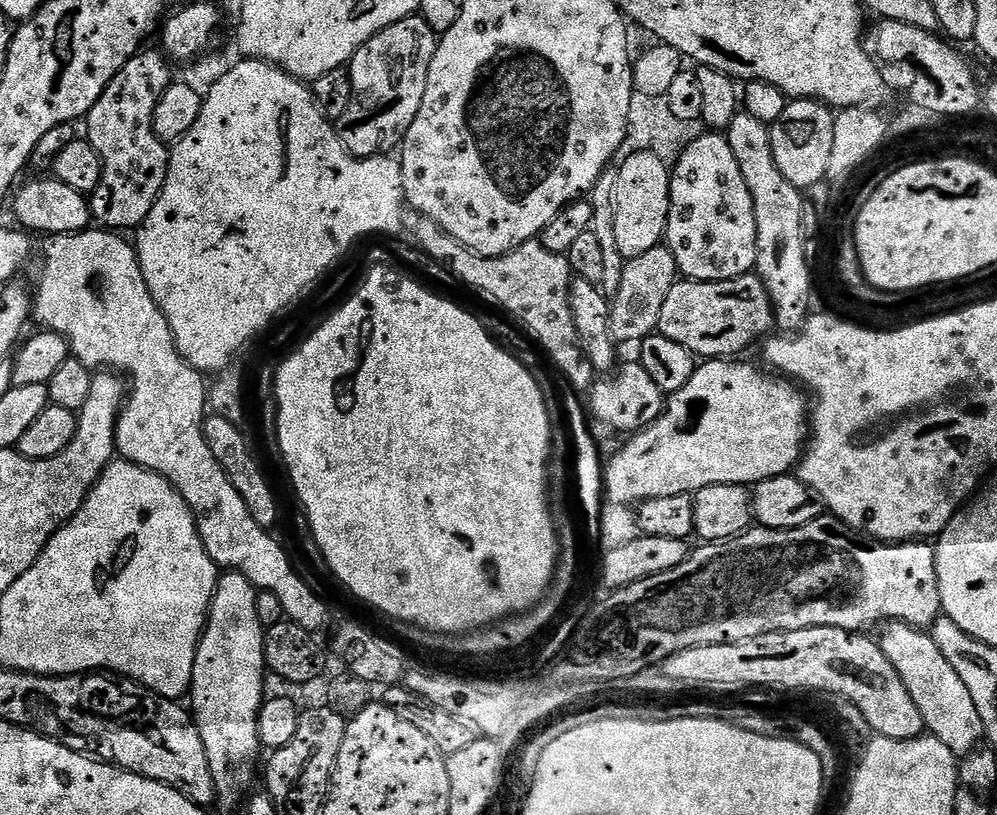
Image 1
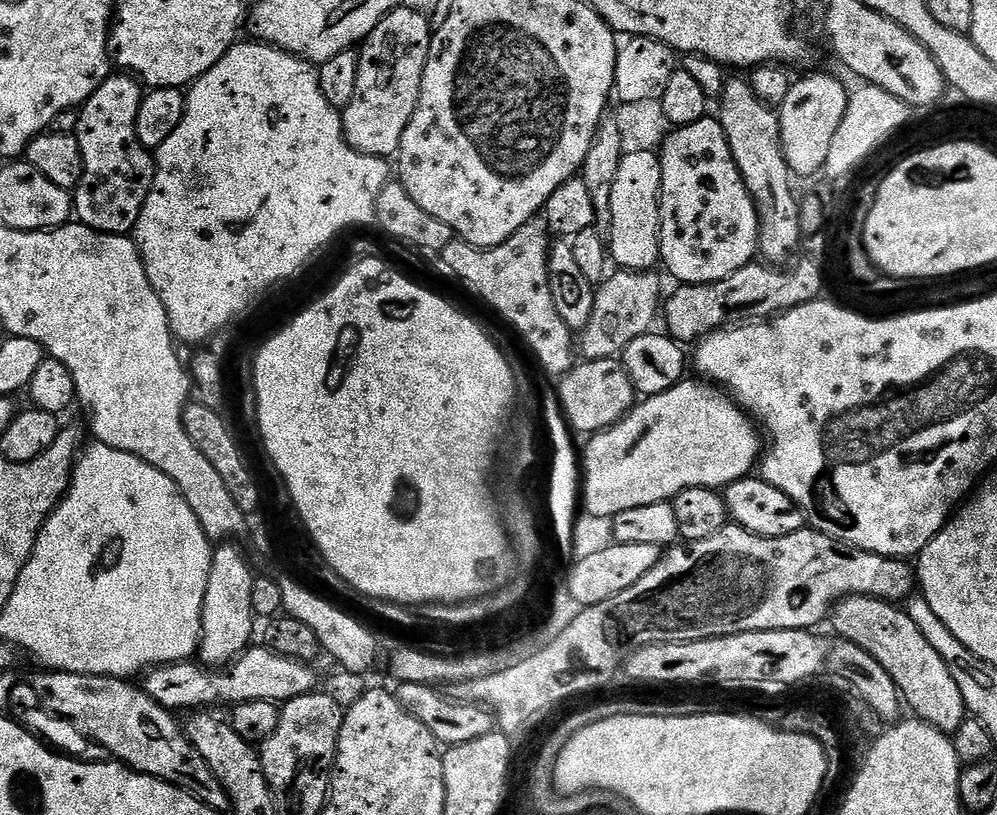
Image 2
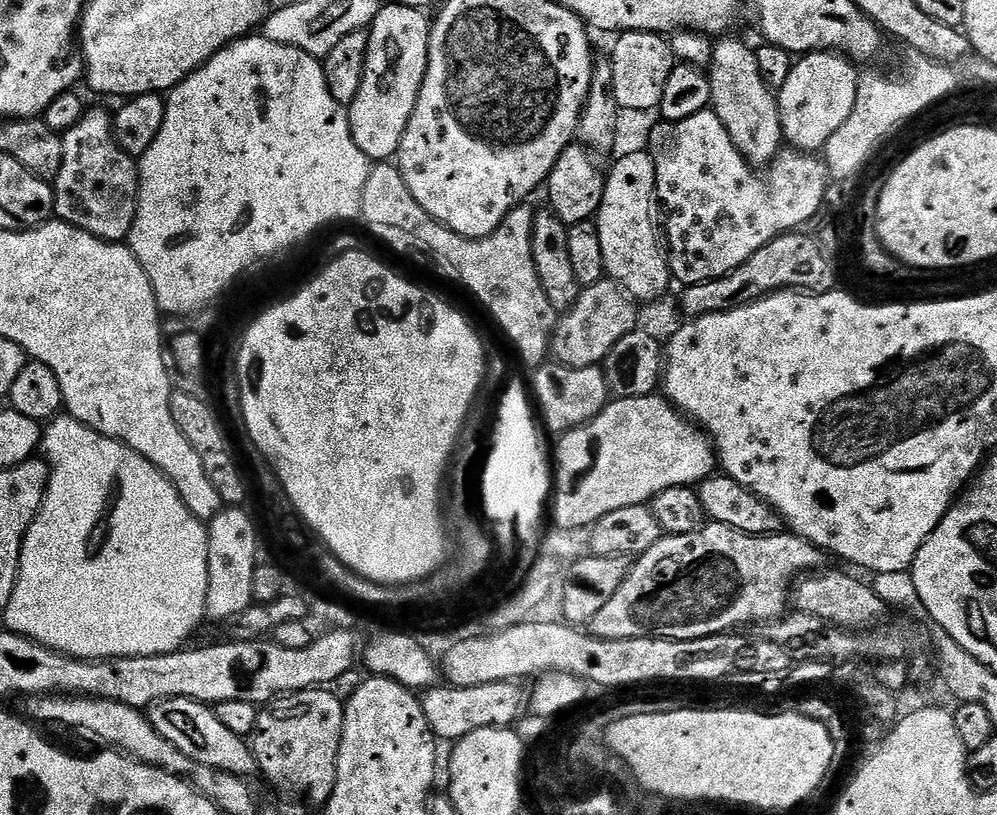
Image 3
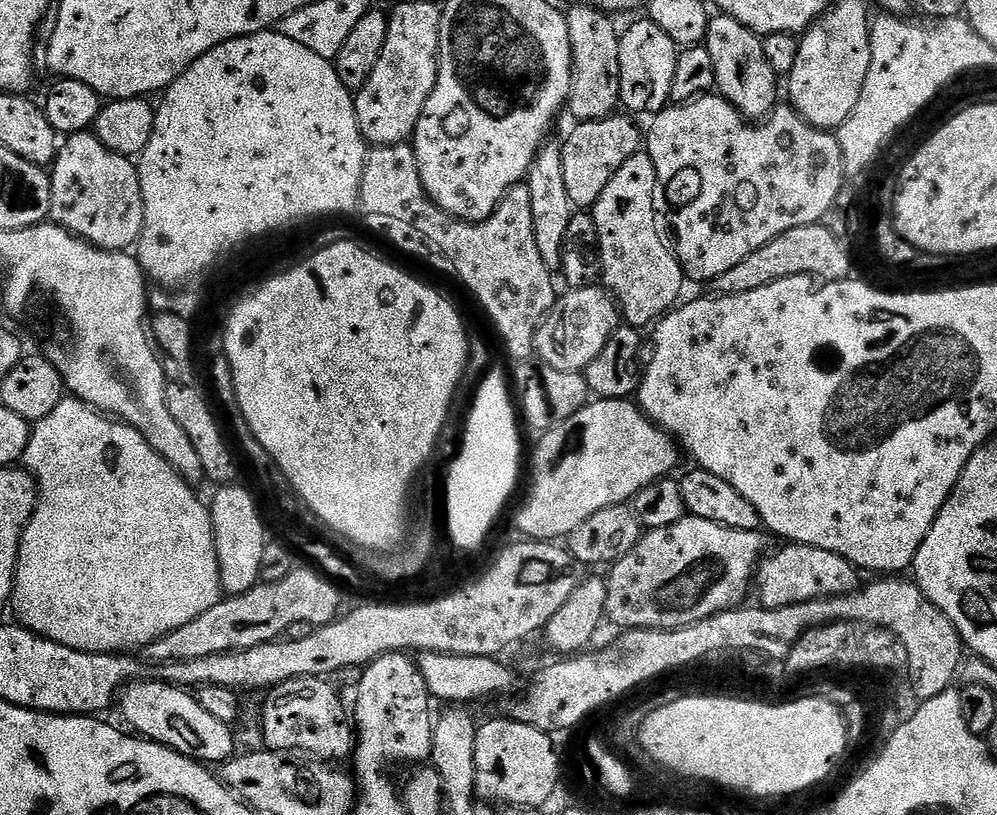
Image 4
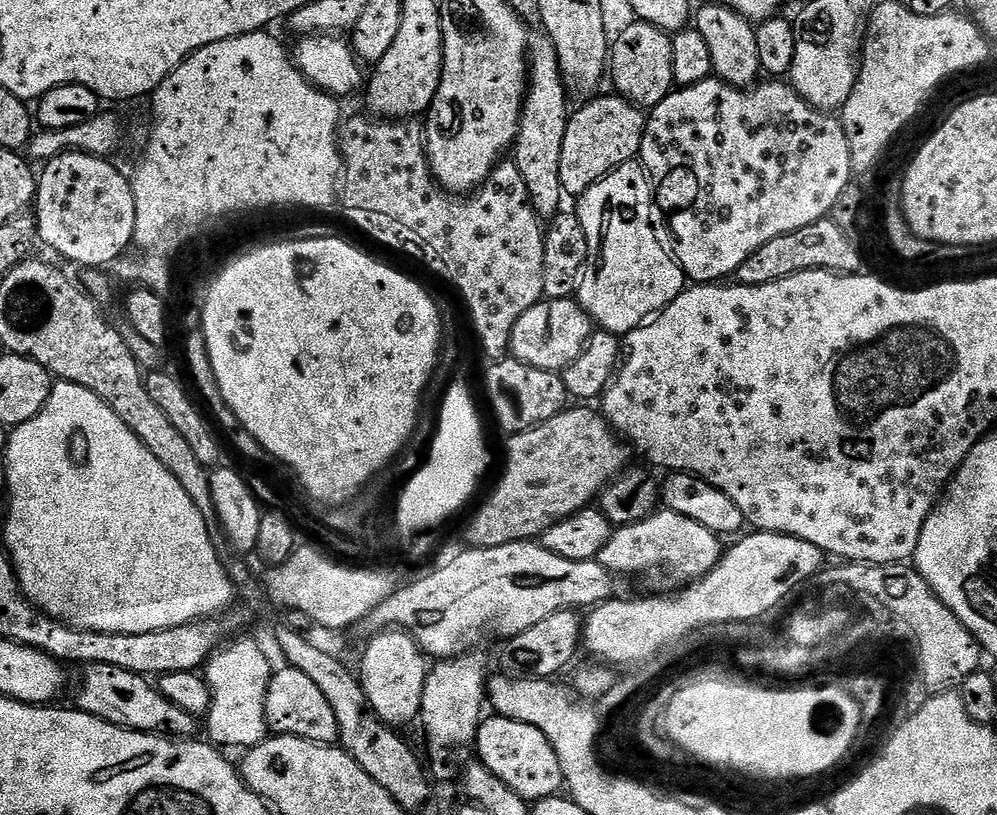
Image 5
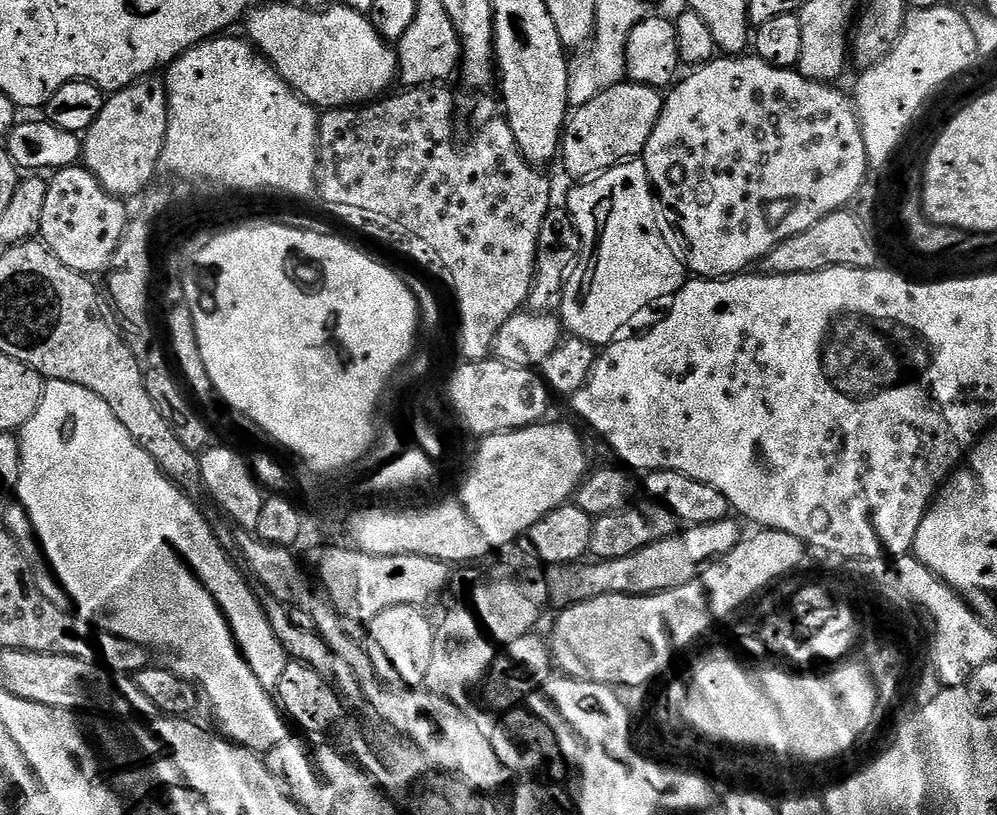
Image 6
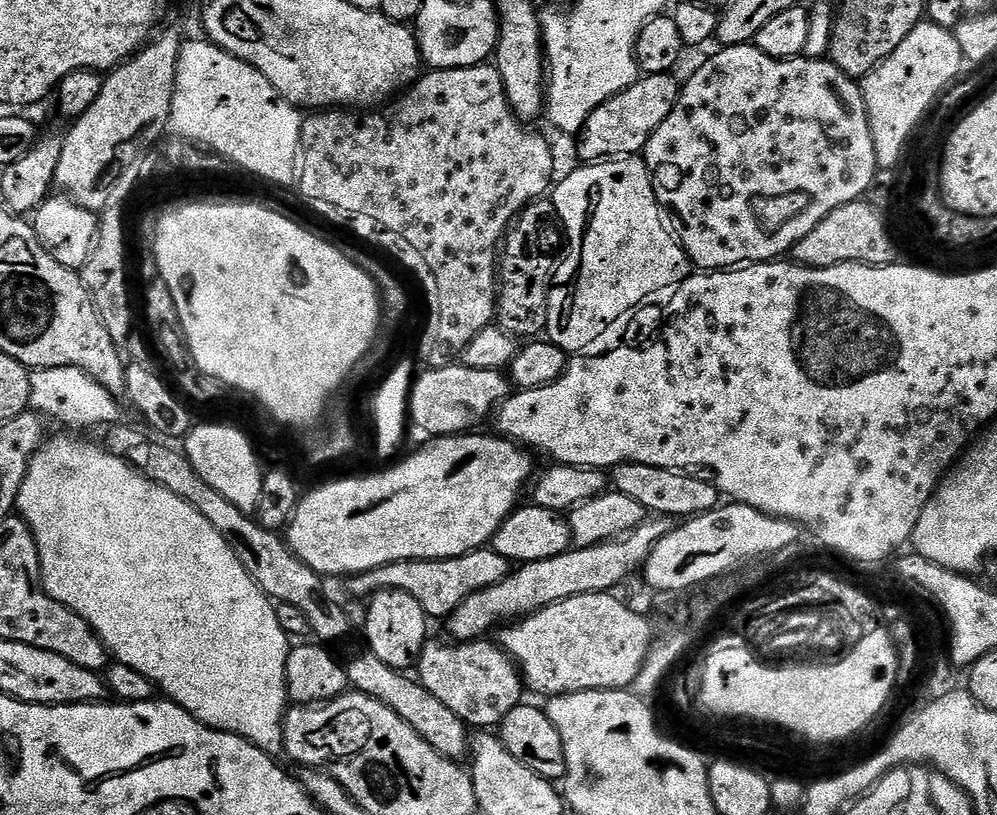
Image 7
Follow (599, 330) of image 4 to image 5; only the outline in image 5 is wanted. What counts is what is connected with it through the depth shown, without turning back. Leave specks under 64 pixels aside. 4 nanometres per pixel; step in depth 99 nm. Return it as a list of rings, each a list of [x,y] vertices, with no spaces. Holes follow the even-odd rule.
[[[545,298],[540,303],[530,306],[530,310],[526,310],[526,314],[522,314],[522,318],[518,318],[518,322],[514,322],[510,352],[515,359],[528,364],[530,368],[560,374],[563,373],[566,366],[570,366],[570,362],[574,362],[574,358],[578,358],[578,354],[582,354],[593,331],[594,325],[588,312],[575,299],[549,300]]]

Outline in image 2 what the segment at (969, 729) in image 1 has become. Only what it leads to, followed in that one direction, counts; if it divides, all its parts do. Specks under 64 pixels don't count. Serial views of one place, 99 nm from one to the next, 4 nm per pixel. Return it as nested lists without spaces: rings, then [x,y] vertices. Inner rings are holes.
[[[847,596],[830,613],[830,625],[842,640],[853,640],[870,654],[894,678],[903,703],[913,708],[915,719],[934,726],[940,732],[955,734],[969,715],[962,690],[950,674],[950,666],[942,662],[942,654],[922,638],[922,630],[914,626],[903,607],[873,596]]]

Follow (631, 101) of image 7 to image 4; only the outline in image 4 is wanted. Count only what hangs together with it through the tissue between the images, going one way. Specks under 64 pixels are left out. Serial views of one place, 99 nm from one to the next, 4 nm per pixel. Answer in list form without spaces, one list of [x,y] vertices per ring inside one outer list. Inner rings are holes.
[[[611,114],[598,121],[582,121],[575,125],[576,129],[569,134],[560,144],[562,154],[562,178],[566,182],[566,198],[570,198],[573,209],[590,210],[602,196],[602,190],[610,186],[610,178],[618,174],[618,170],[626,161],[642,148],[642,132],[636,129],[636,124],[631,115]]]

